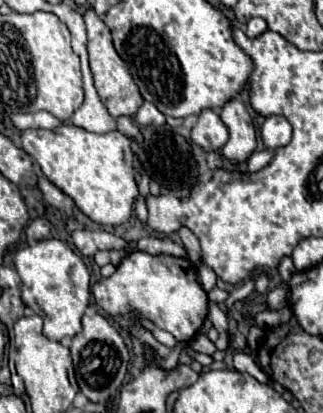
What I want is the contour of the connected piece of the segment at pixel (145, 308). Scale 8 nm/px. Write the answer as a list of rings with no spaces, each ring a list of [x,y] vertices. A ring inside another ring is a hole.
[[[141,250],[129,252],[113,276],[97,282],[93,296],[107,314],[119,318],[121,326],[125,326],[125,306],[129,306],[147,316],[155,326],[171,332],[179,342],[189,342],[207,318],[207,292],[197,282],[195,264],[187,258],[151,256]]]

